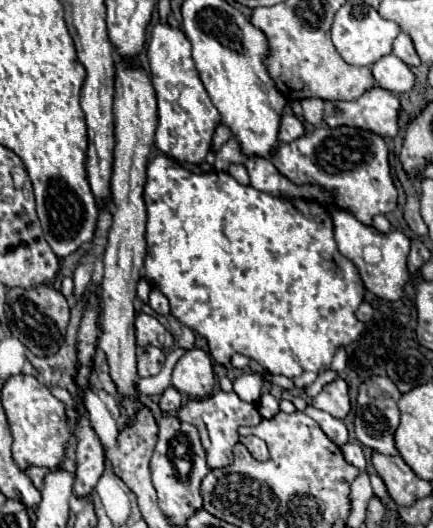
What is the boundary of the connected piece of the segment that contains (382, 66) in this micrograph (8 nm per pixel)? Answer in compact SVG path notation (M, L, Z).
M393 54L383 56L379 62L375 62L371 72L375 82L393 94L409 92L415 86L415 74L411 72L411 68Z

